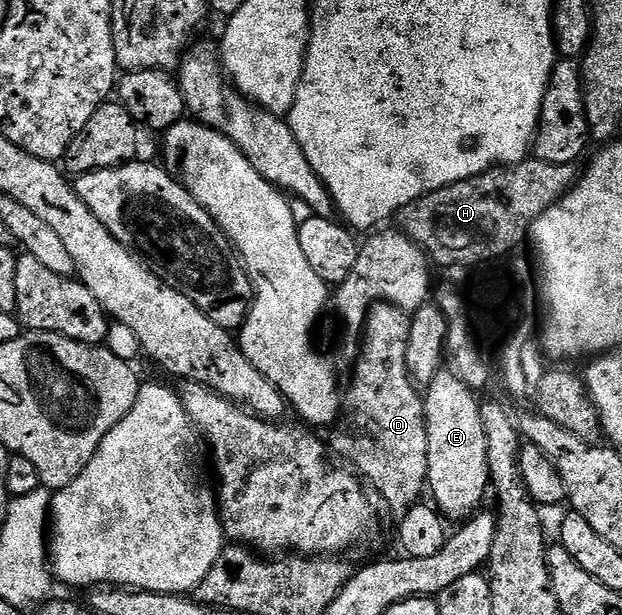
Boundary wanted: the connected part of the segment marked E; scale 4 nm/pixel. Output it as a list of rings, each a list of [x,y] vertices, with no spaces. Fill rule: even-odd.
[[[442,368],[434,380],[427,385],[425,399],[425,418],[427,420],[427,466],[429,493],[435,505],[447,519],[458,520],[470,518],[485,494],[487,496],[491,478],[489,476],[488,445],[486,444],[485,429],[482,425],[481,401],[477,393],[461,380],[451,369]]]

